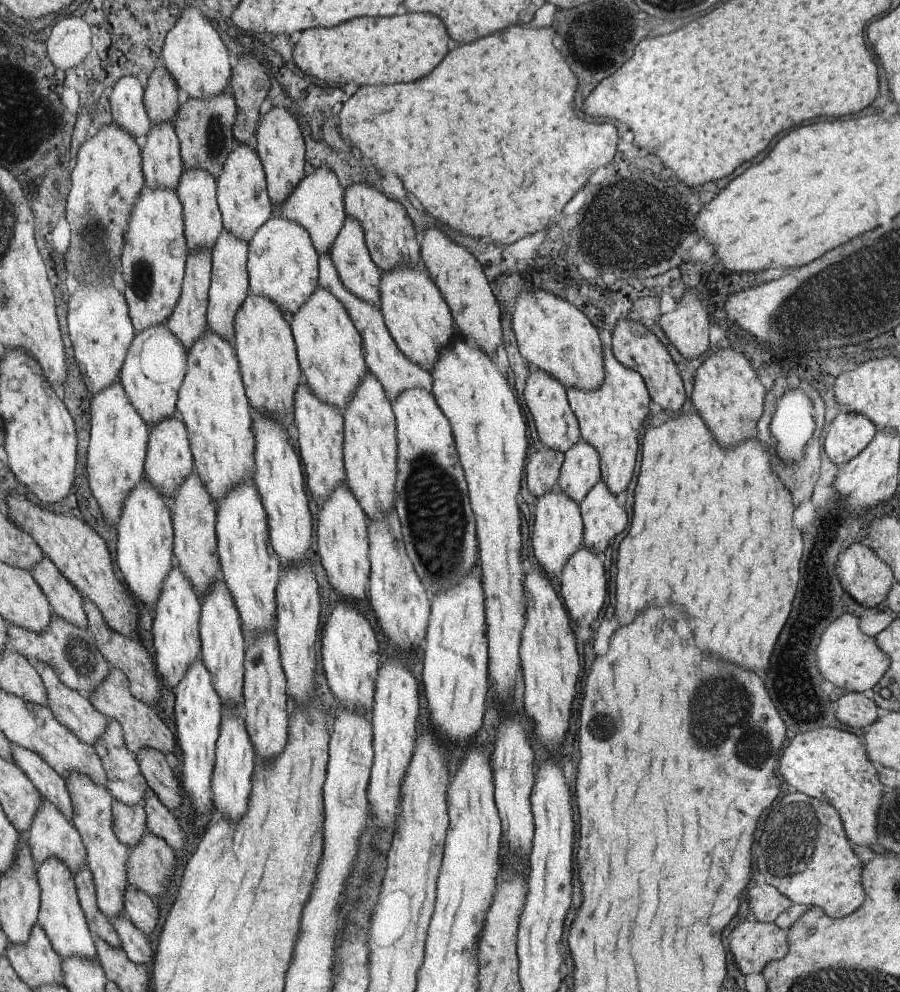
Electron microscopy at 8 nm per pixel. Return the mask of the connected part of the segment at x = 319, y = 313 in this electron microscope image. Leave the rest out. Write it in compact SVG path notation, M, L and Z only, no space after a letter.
M317 288L290 316L289 324L305 384L325 404L343 411L368 371L364 364L363 342L344 305L327 288Z

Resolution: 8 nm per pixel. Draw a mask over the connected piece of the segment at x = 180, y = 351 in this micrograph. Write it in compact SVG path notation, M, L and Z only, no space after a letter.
M165 323L155 324L145 328L145 331L136 332L129 344L118 380L124 386L133 408L144 421L149 422L149 427L153 427L159 420L176 415L176 396L187 370L187 350L176 340Z

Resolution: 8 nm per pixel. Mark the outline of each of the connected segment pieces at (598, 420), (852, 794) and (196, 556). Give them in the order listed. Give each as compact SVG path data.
M601 342L603 380L597 389L564 388L566 400L578 423L580 439L591 444L599 454L601 478L617 496L627 489L637 458L637 434L645 423L650 397L643 378L635 371L619 364L611 353L609 343Z
M817 728L796 734L781 750L776 772L784 786L792 786L797 793L829 804L837 812L850 844L877 843L875 820L883 789L875 776L875 768L865 756L862 740L857 736L835 728Z
M189 472L189 477L177 488L170 498L173 520L173 557L174 564L185 572L185 576L192 582L193 588L201 592L201 596L207 592L209 584L220 578L220 564L215 552L215 536L213 524L215 524L215 510L211 506L211 496L205 489L204 482L195 474Z

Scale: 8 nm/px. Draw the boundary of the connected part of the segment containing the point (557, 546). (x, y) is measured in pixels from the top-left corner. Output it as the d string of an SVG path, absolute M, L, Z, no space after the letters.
M554 487L537 497L535 514L533 514L533 556L541 565L547 577L551 580L561 575L561 568L569 556L582 546L583 524L581 521L580 507L571 496L561 492L561 488Z

